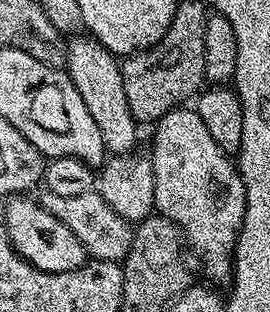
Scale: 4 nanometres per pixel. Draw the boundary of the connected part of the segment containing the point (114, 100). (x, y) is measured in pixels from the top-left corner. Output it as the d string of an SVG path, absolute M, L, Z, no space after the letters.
M84 33L69 38L66 48L68 76L70 81L74 81L74 89L78 89L86 109L90 109L90 117L94 117L98 129L102 129L105 152L112 155L129 154L135 148L132 146L136 143L138 124L130 113L130 104L126 101L126 89L122 86L122 73L117 56L105 49L97 39Z

